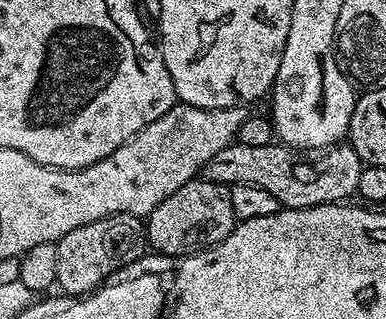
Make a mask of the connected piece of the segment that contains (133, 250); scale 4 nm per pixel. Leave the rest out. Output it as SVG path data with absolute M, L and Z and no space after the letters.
M127 213L76 227L76 231L68 231L68 235L61 237L56 244L56 285L63 294L71 297L93 294L107 284L119 269L125 269L128 263L139 261L148 249L143 218Z

